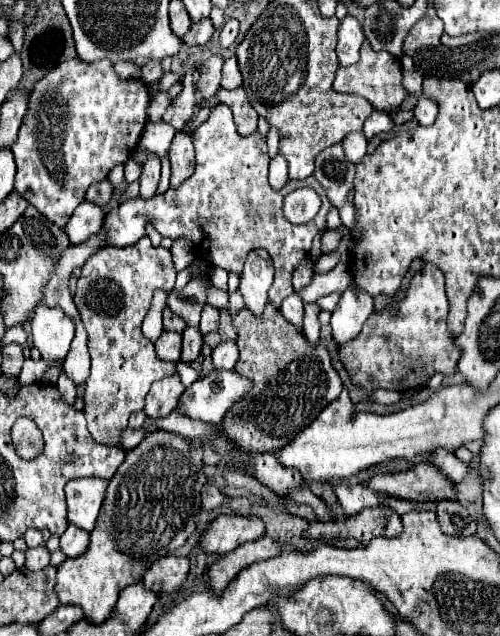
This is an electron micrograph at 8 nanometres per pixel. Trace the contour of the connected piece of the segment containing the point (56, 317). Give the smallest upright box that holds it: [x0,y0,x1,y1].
[30,304,74,360]

